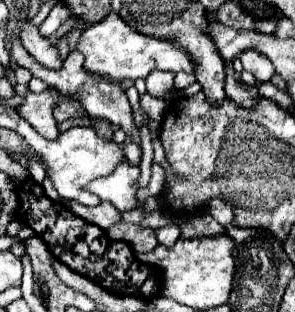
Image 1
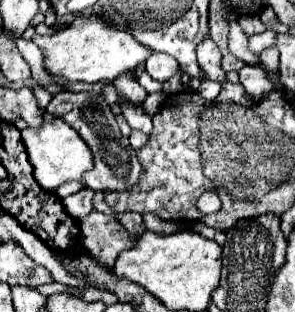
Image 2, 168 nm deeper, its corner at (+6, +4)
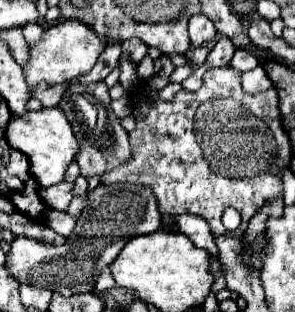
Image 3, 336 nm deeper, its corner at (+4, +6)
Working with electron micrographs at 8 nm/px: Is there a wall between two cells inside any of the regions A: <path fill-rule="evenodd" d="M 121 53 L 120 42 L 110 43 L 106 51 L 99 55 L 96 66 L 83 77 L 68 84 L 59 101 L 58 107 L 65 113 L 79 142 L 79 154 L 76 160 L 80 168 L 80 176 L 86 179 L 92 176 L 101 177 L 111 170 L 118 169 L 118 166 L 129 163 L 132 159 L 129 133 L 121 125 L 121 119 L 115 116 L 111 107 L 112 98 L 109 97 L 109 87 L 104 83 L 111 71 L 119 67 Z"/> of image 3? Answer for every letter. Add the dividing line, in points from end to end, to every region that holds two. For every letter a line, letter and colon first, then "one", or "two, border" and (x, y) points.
A: two, border (77, 80), (82, 84), (99, 80), (103, 81)

